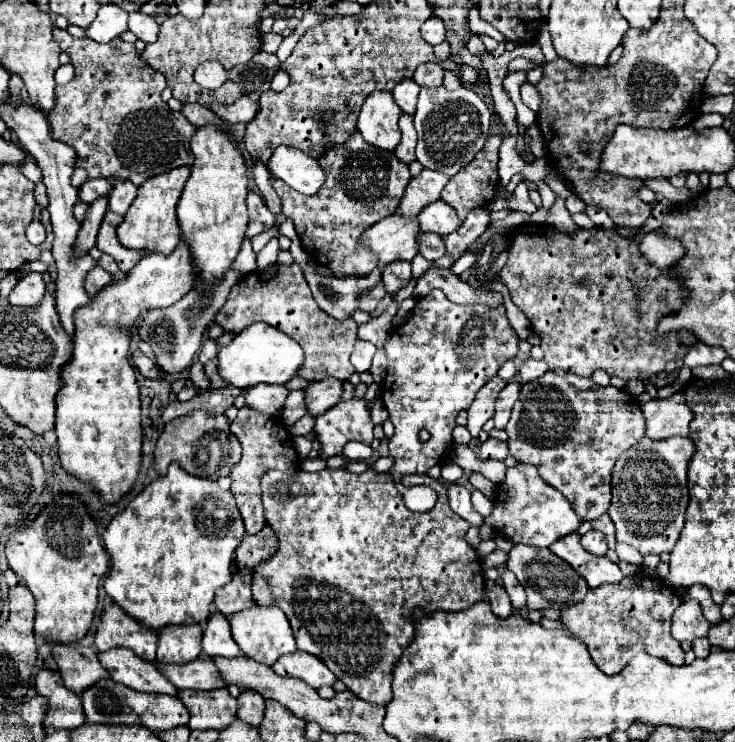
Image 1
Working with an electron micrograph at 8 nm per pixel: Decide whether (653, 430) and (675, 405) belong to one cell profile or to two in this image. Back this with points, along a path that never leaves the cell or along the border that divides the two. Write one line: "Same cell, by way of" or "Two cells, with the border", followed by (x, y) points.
Same cell, by way of (661, 417)

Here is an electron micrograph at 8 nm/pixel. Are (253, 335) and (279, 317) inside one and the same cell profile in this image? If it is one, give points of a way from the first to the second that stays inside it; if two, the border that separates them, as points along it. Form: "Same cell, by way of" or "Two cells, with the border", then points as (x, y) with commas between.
Two cells, with the border (234, 334), (241, 332), (253, 323), (265, 322), (267, 325), (274, 326), (274, 328), (281, 330), (284, 334), (291, 336), (302, 347), (302, 350)

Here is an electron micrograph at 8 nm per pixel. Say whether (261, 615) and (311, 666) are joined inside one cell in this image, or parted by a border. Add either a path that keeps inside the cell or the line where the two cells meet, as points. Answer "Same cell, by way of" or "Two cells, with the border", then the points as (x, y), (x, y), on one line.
Two cells, with the border (272, 667), (274, 665), (274, 662), (276, 662), (278, 658), (284, 657), (286, 654), (291, 654), (292, 652), (295, 652), (297, 649)

